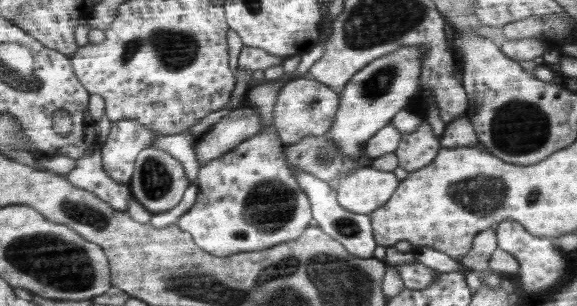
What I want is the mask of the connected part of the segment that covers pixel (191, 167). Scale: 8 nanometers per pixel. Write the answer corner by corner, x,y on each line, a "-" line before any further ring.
187,129
183,133
172,135
159,134
154,137
150,146
175,157
181,163
189,184
194,183
198,179
200,167
197,155
195,155
194,146
196,145
196,141
199,141
201,138
193,137
190,133
190,129

